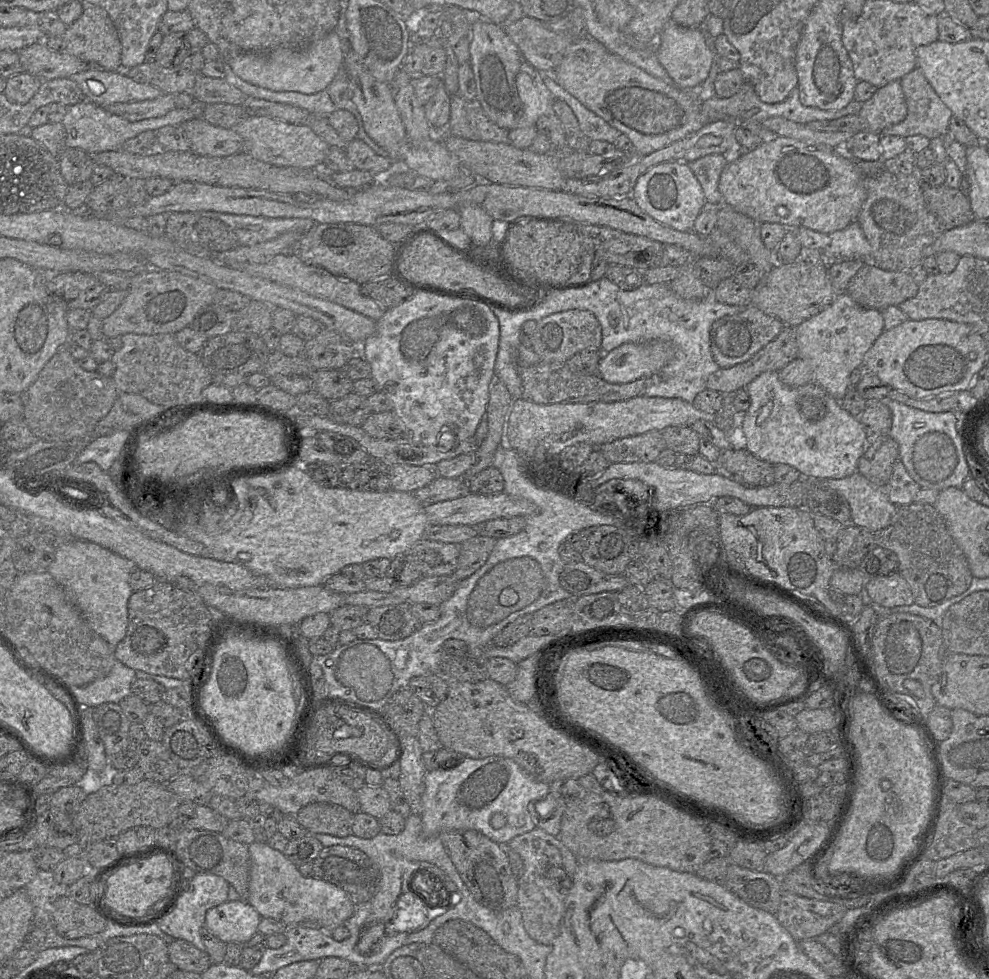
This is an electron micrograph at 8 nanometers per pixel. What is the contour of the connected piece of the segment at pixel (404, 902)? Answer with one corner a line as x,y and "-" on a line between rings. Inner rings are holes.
413,881
408,884
408,892
401,893
396,903
396,909
392,919
386,923
386,936
400,932
412,932
423,929
438,916
446,912
451,906
448,900
447,906
429,907
422,900
422,890
-
449,903
449,905
448,905

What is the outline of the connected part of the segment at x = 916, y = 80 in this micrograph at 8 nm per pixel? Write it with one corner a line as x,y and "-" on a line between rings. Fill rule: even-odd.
914,68
901,78
900,84
905,96
907,115
900,123
885,128
882,135
899,136
904,139
908,136
921,135
929,140
945,135
948,132
952,112
938,97
921,69

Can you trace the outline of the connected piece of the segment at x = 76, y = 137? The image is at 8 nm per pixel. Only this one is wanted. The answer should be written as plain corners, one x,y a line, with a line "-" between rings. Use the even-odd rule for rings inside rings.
83,100
75,105
66,106
66,114
62,120
62,124
66,129
65,145
66,148
81,149
89,155
121,150
123,144
128,139
136,137
140,133
145,131
156,132
165,126
179,126
189,120
201,118
206,105
200,101
194,101
189,107
182,109
175,108
162,117
131,122
111,114
104,107
96,105
89,100

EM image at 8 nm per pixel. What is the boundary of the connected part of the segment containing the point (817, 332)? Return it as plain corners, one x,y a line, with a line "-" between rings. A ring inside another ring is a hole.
840,293
828,307
796,327
798,357
809,362
813,382
841,401
850,385
851,372
863,364
866,352
883,331
881,310
863,308
848,294

